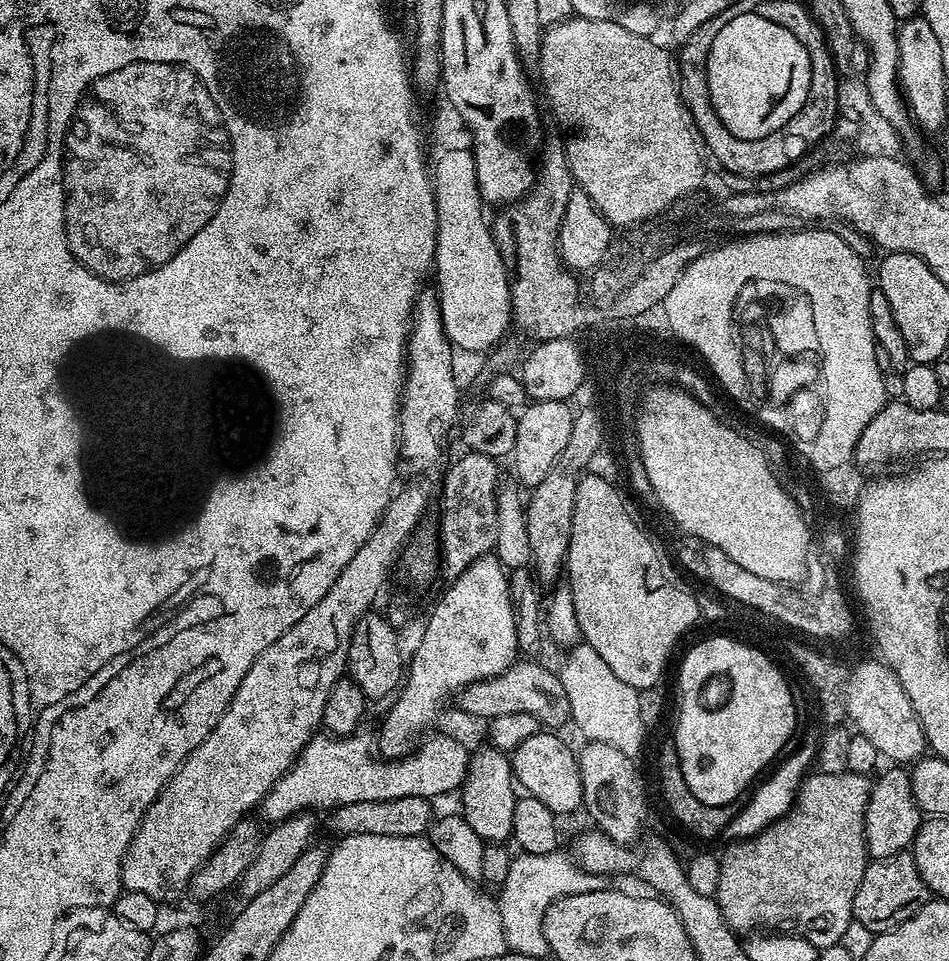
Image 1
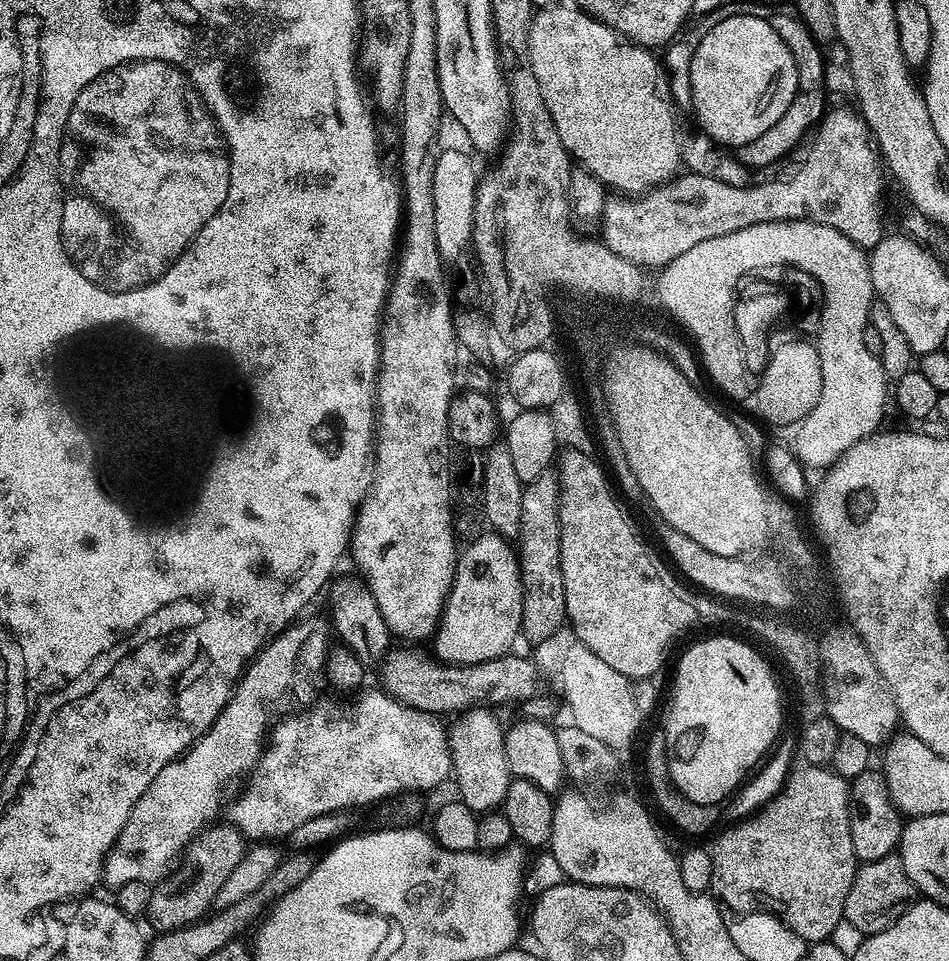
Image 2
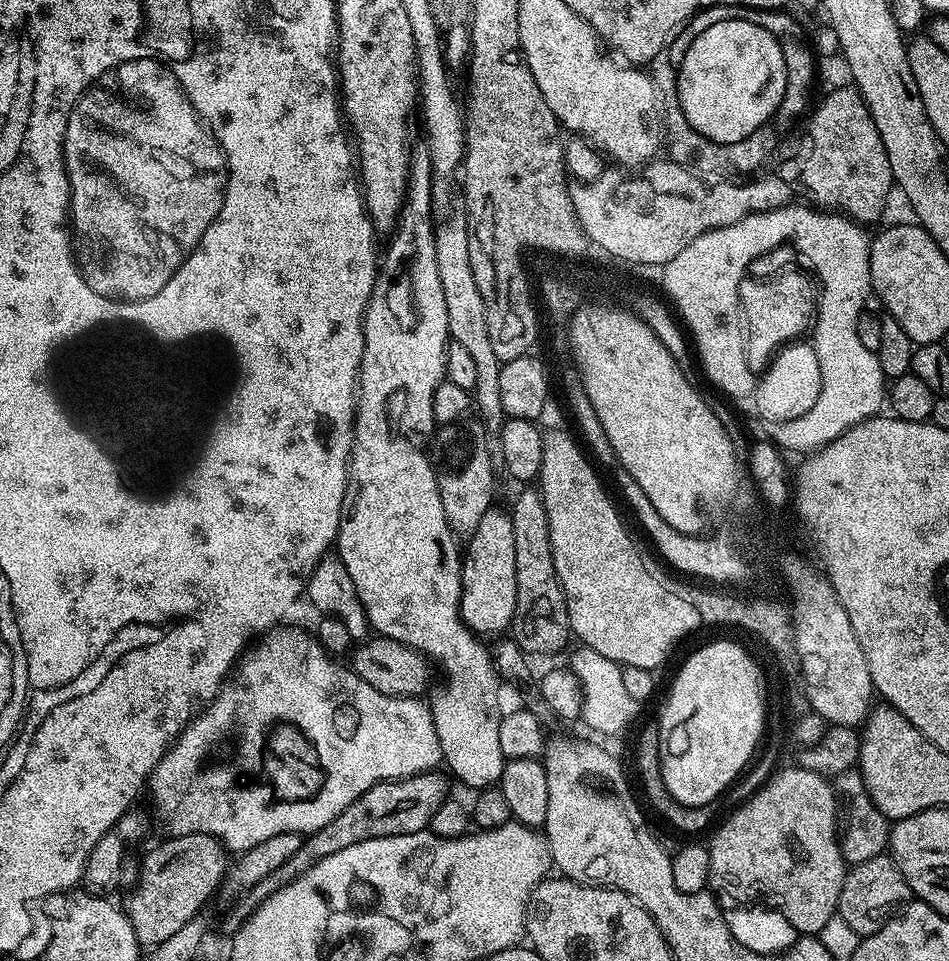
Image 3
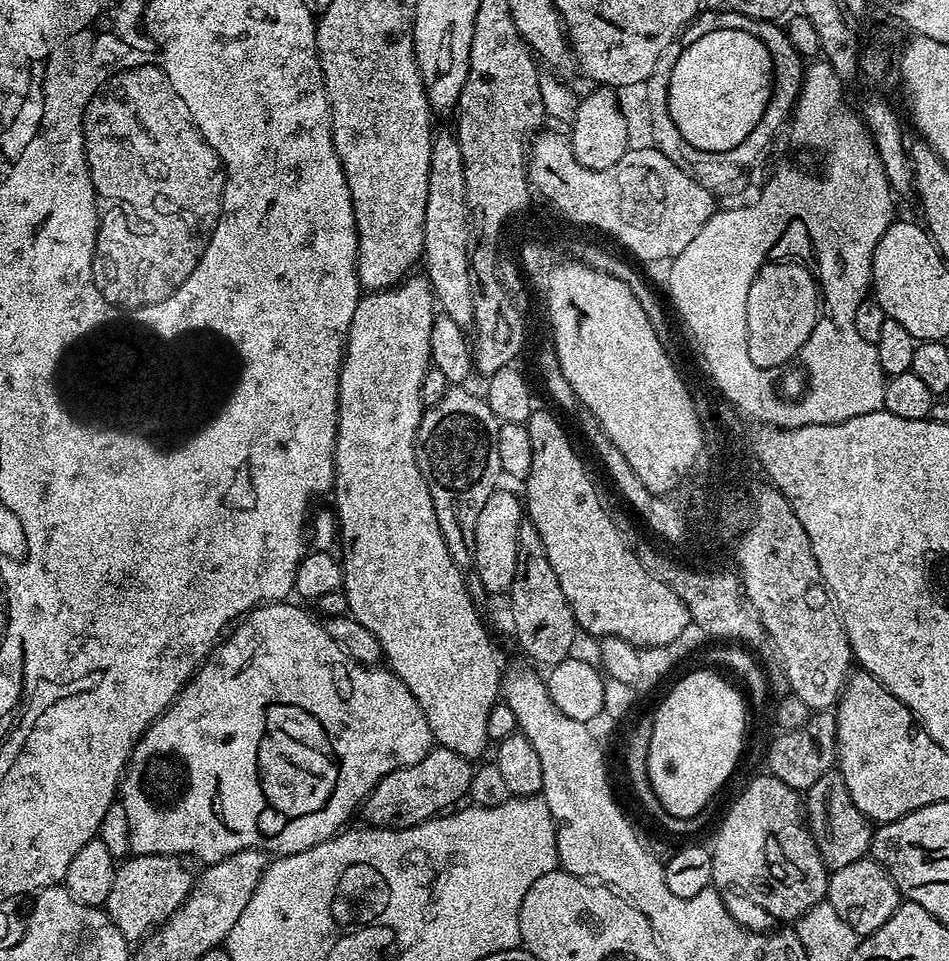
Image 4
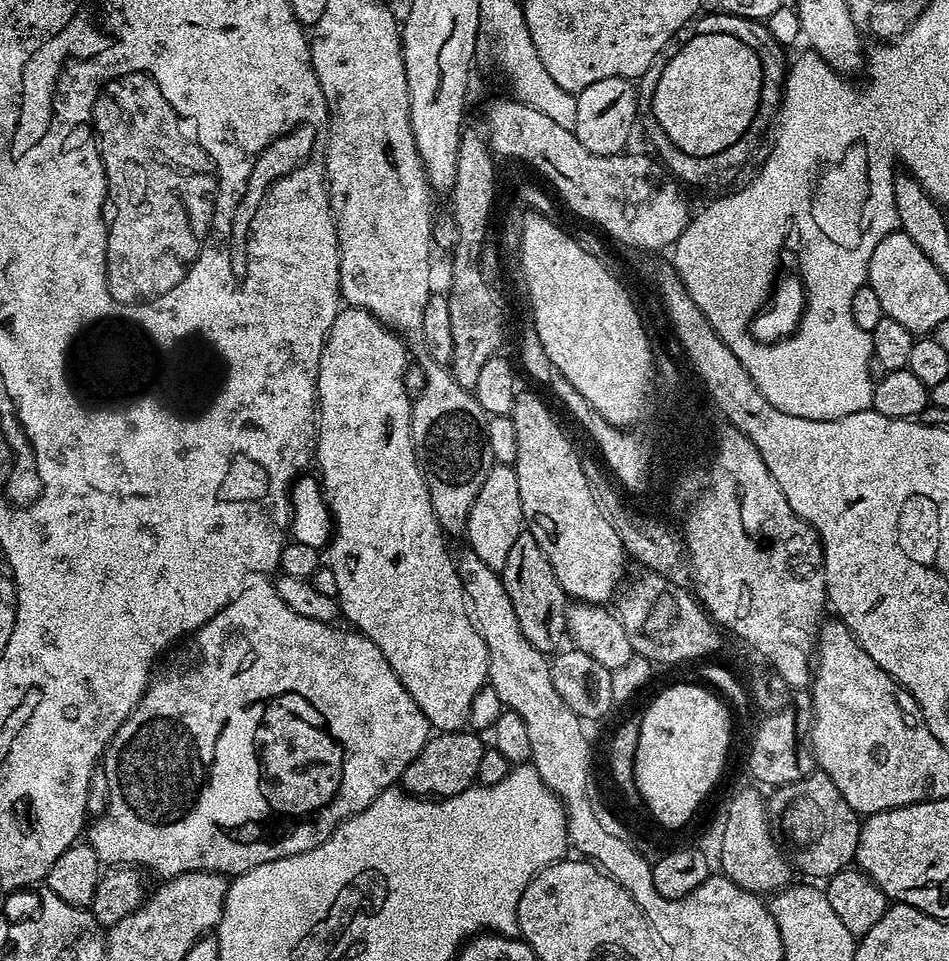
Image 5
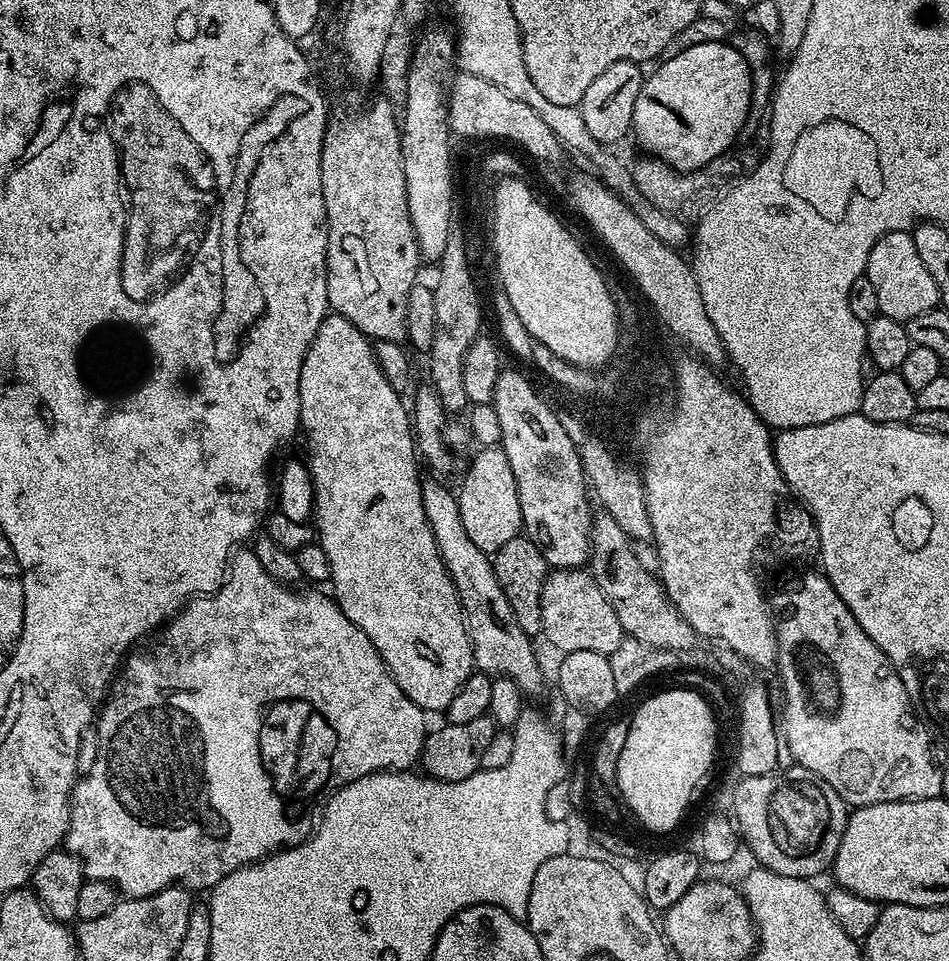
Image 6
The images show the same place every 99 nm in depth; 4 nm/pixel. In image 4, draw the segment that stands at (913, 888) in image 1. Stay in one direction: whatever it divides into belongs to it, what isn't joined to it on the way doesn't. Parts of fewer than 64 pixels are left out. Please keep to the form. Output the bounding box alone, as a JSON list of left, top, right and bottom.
[826,858,902,938]

